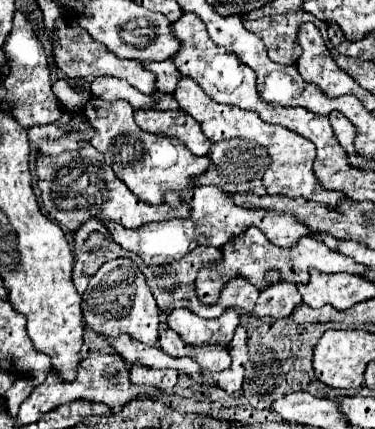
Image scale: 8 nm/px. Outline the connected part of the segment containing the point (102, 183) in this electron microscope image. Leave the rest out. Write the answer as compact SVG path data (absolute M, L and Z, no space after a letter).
M89 143L83 149L59 153L57 157L45 157L43 153L37 153L37 187L41 189L41 201L47 211L47 215L57 221L59 225L67 227L69 231L75 231L79 225L89 221L89 217L103 215L111 221L121 223L123 227L141 227L151 221L165 221L171 217L187 217L189 207L179 205L149 205L141 199L137 199L125 183L121 183L113 169L105 165L105 159L101 153Z

